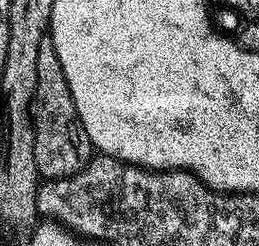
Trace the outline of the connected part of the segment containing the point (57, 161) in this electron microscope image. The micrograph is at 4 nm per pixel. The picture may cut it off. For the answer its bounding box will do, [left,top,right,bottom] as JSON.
[31,37,93,179]

